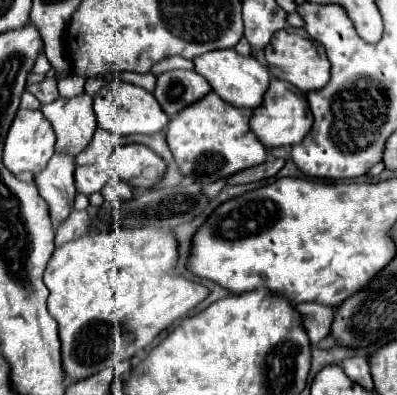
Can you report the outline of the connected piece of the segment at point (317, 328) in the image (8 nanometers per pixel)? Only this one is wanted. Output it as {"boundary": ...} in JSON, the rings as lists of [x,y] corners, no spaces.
{"boundary":[[[297,304],[295,308],[303,314],[303,324],[313,346],[331,334],[331,324],[335,320],[333,308],[327,308],[323,304]]]}

